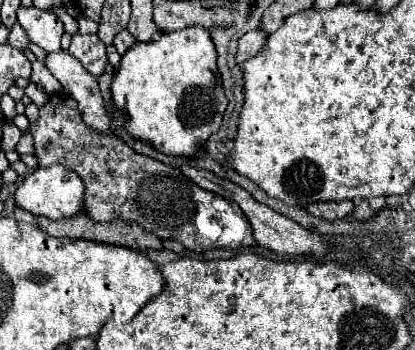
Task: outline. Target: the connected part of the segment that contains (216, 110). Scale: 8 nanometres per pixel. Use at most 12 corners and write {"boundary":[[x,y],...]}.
{"boundary":[[205,27],[133,43],[125,129],[191,157],[227,109]]}

